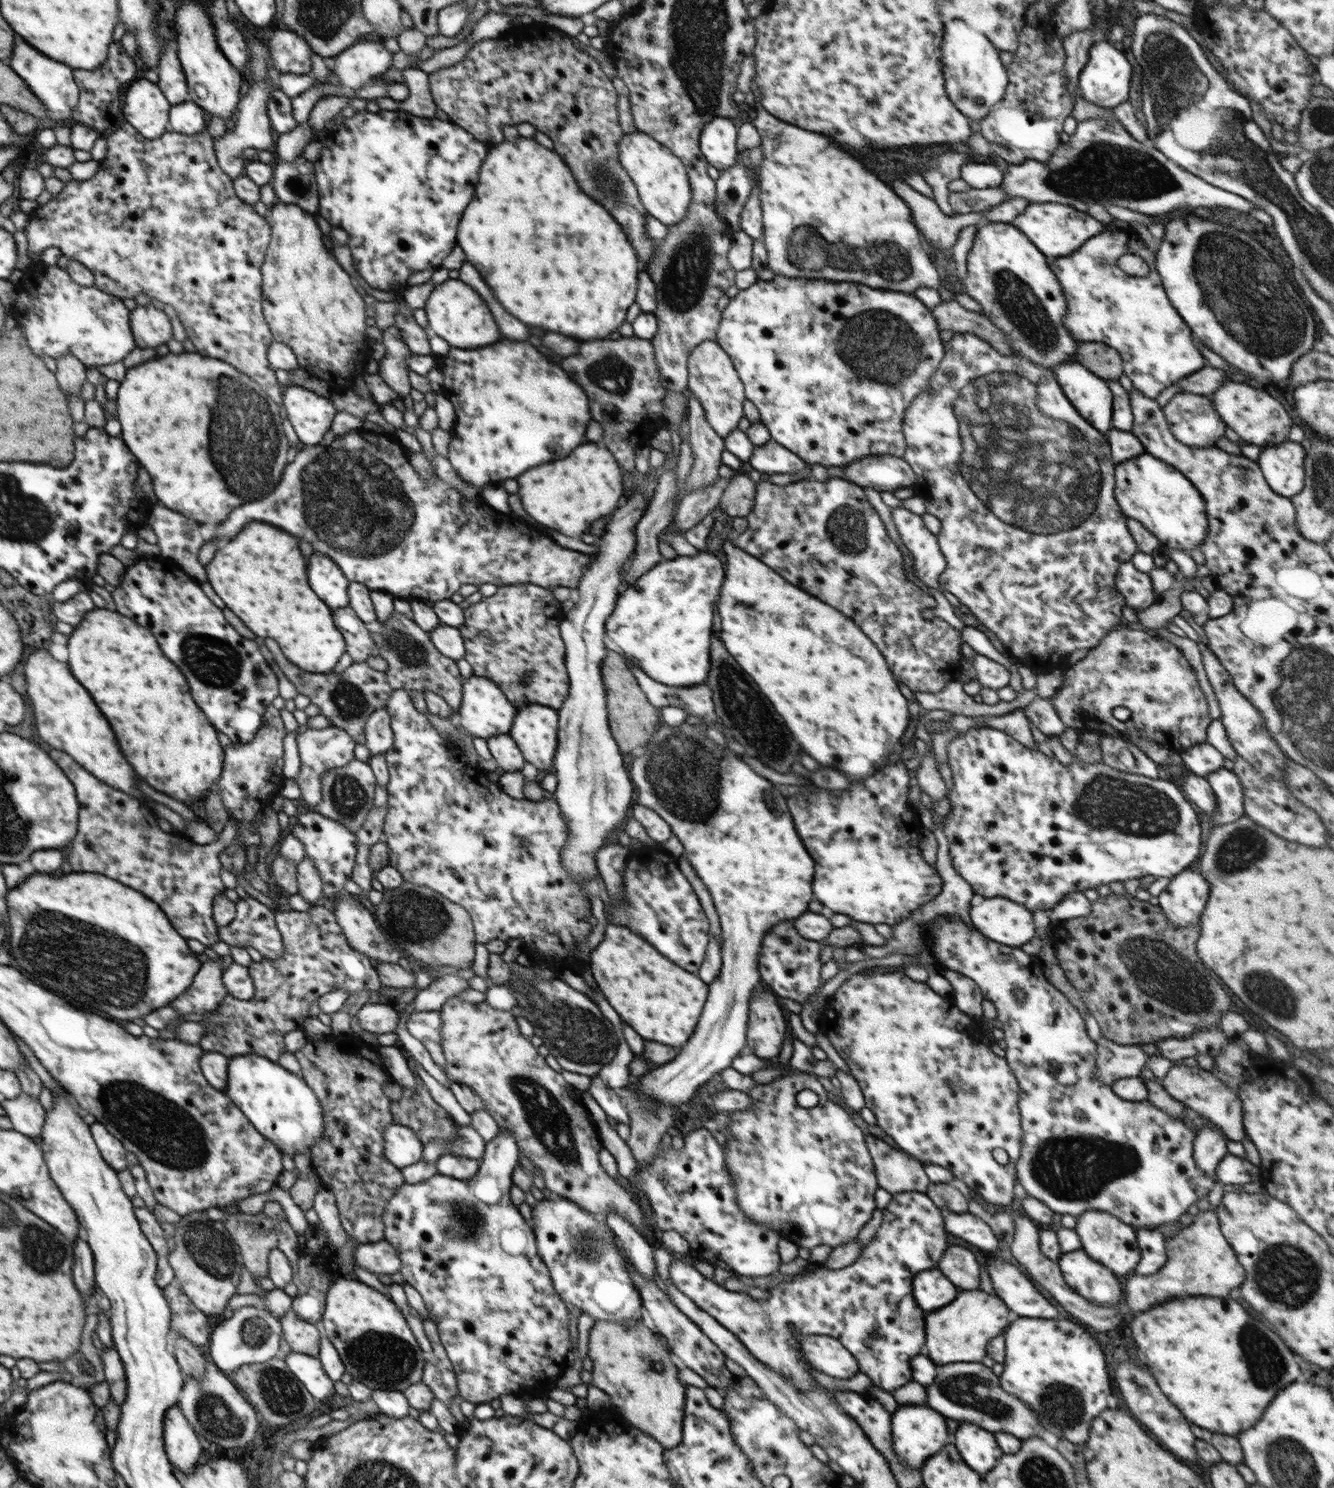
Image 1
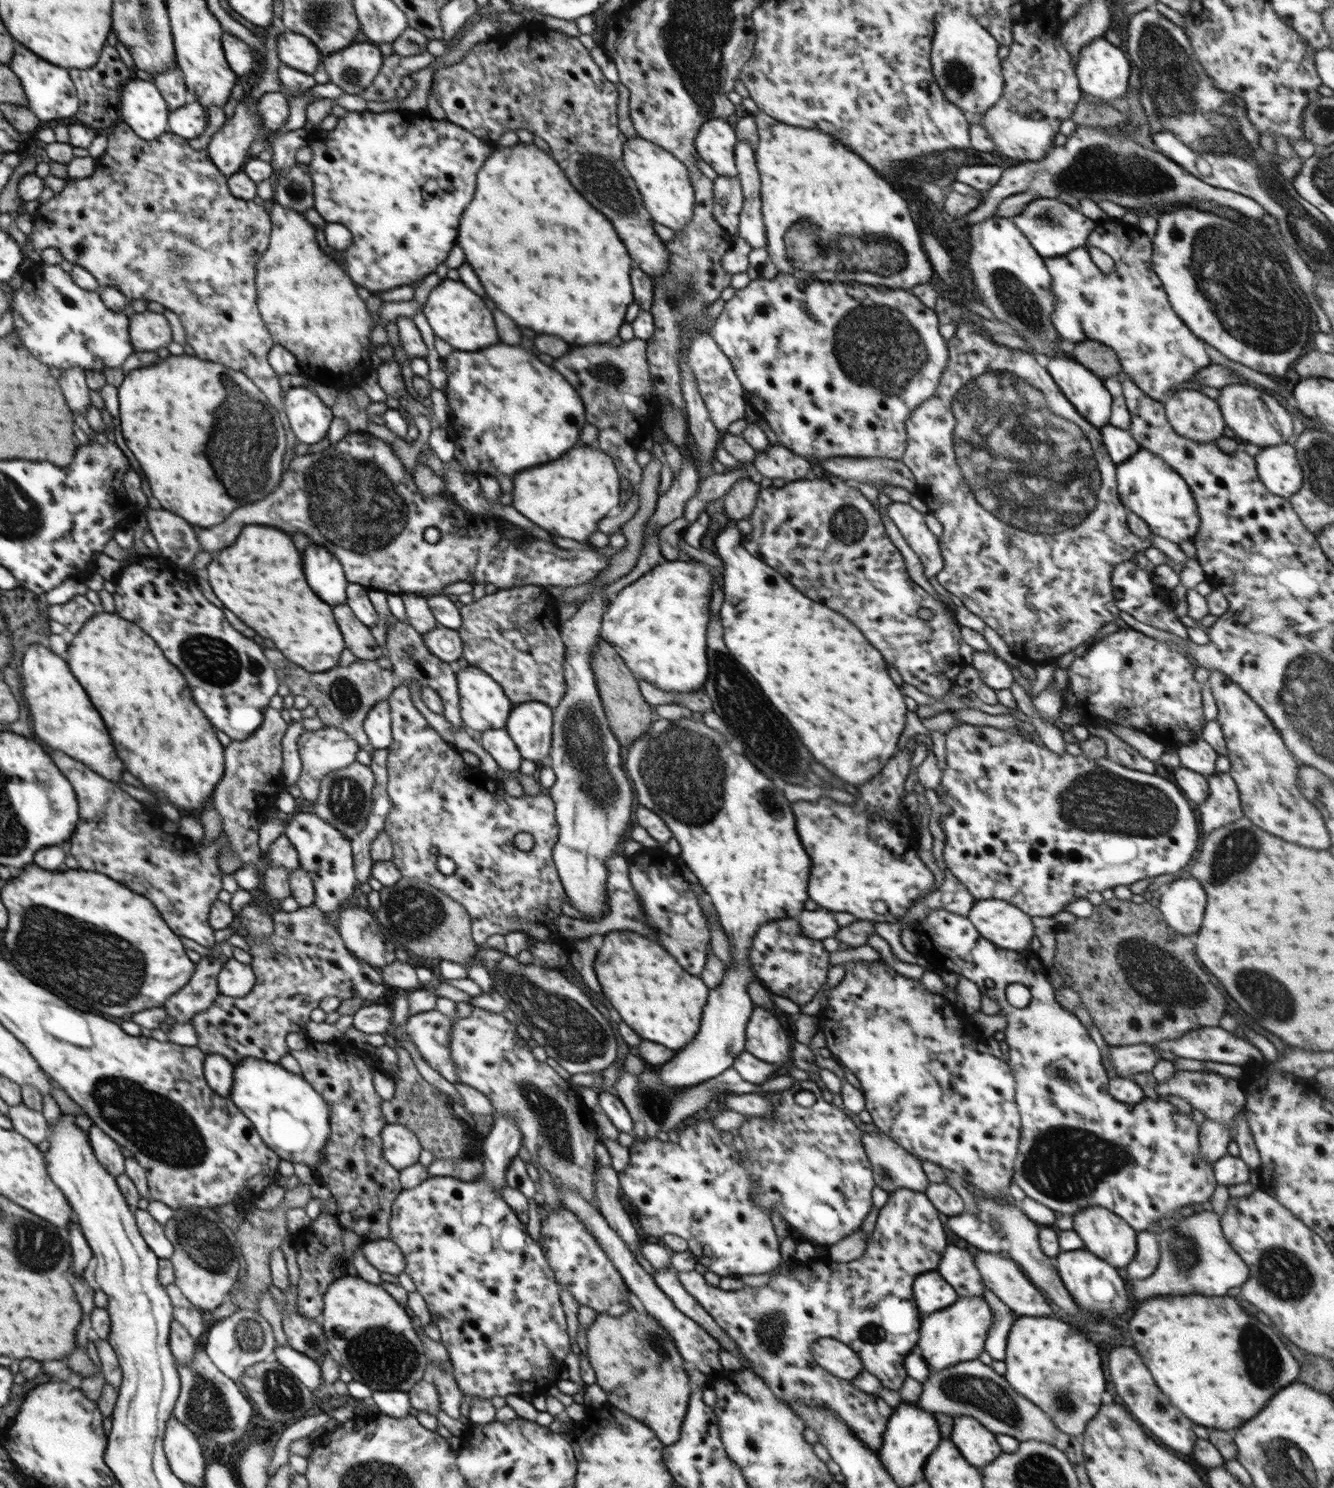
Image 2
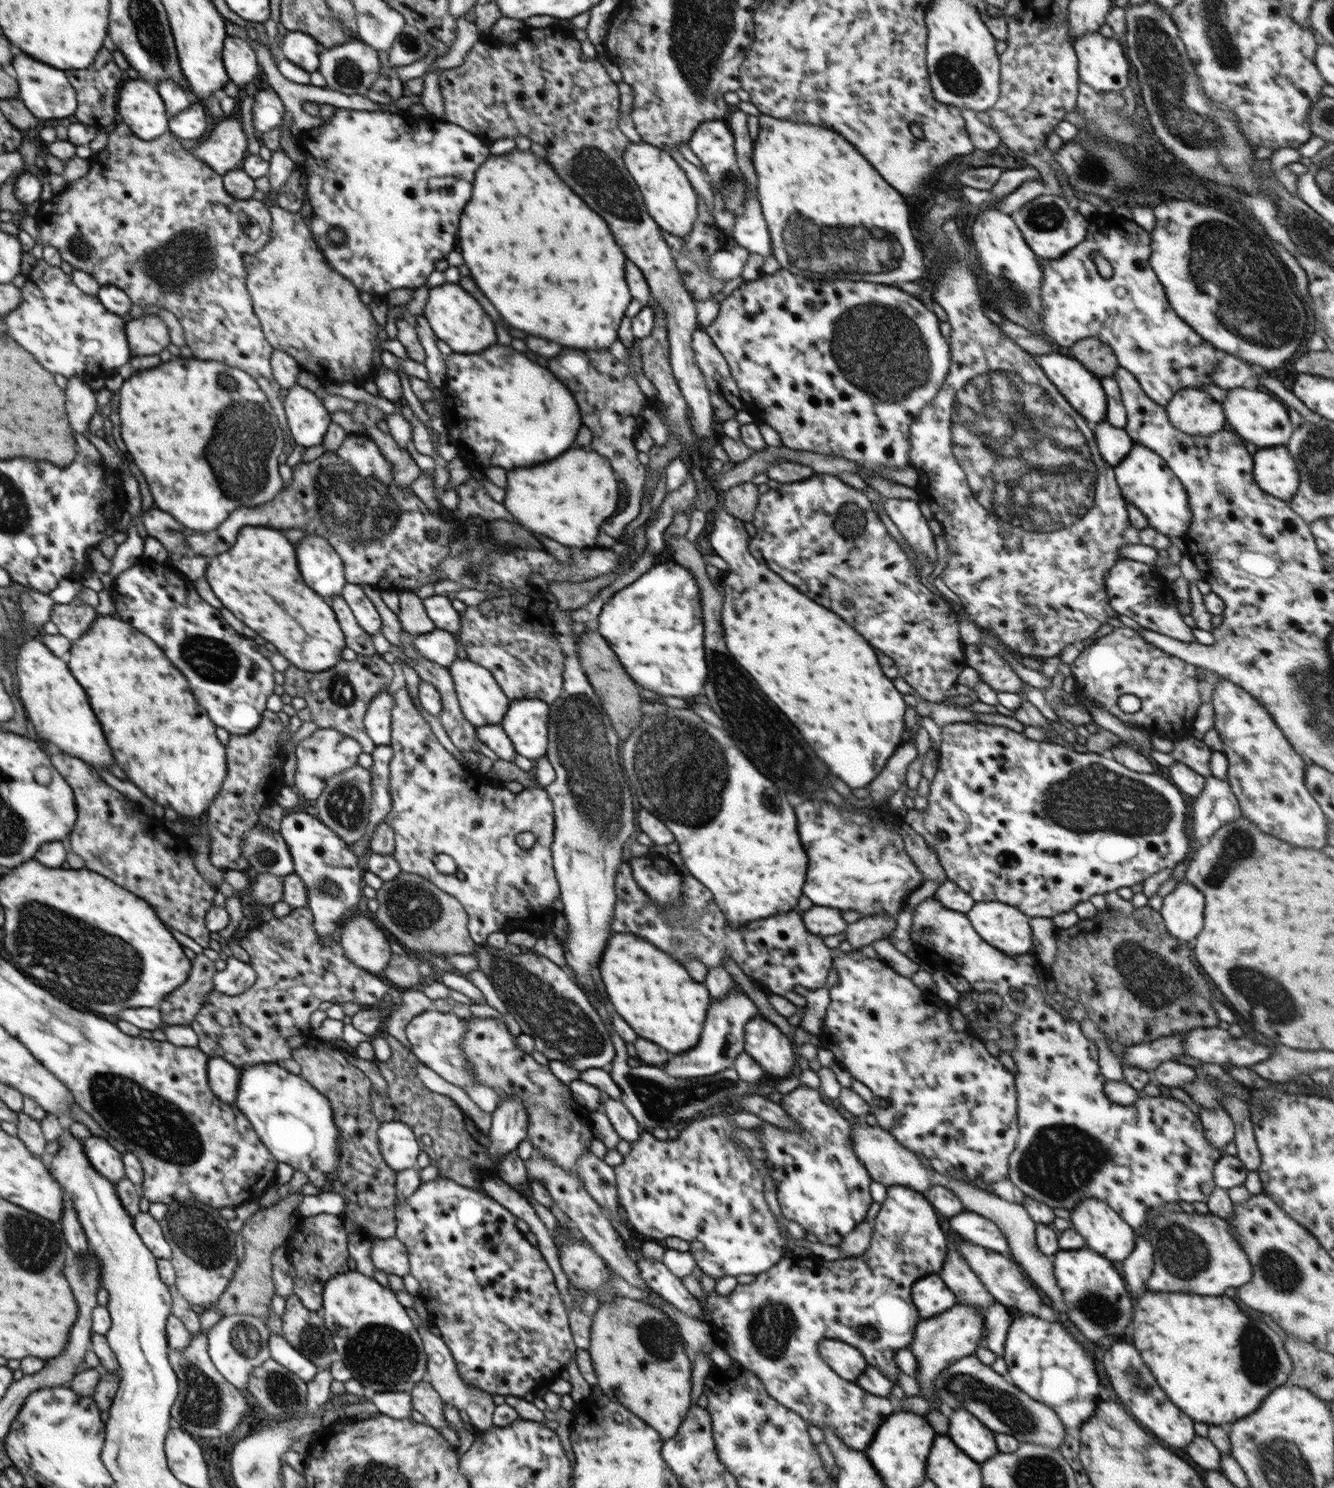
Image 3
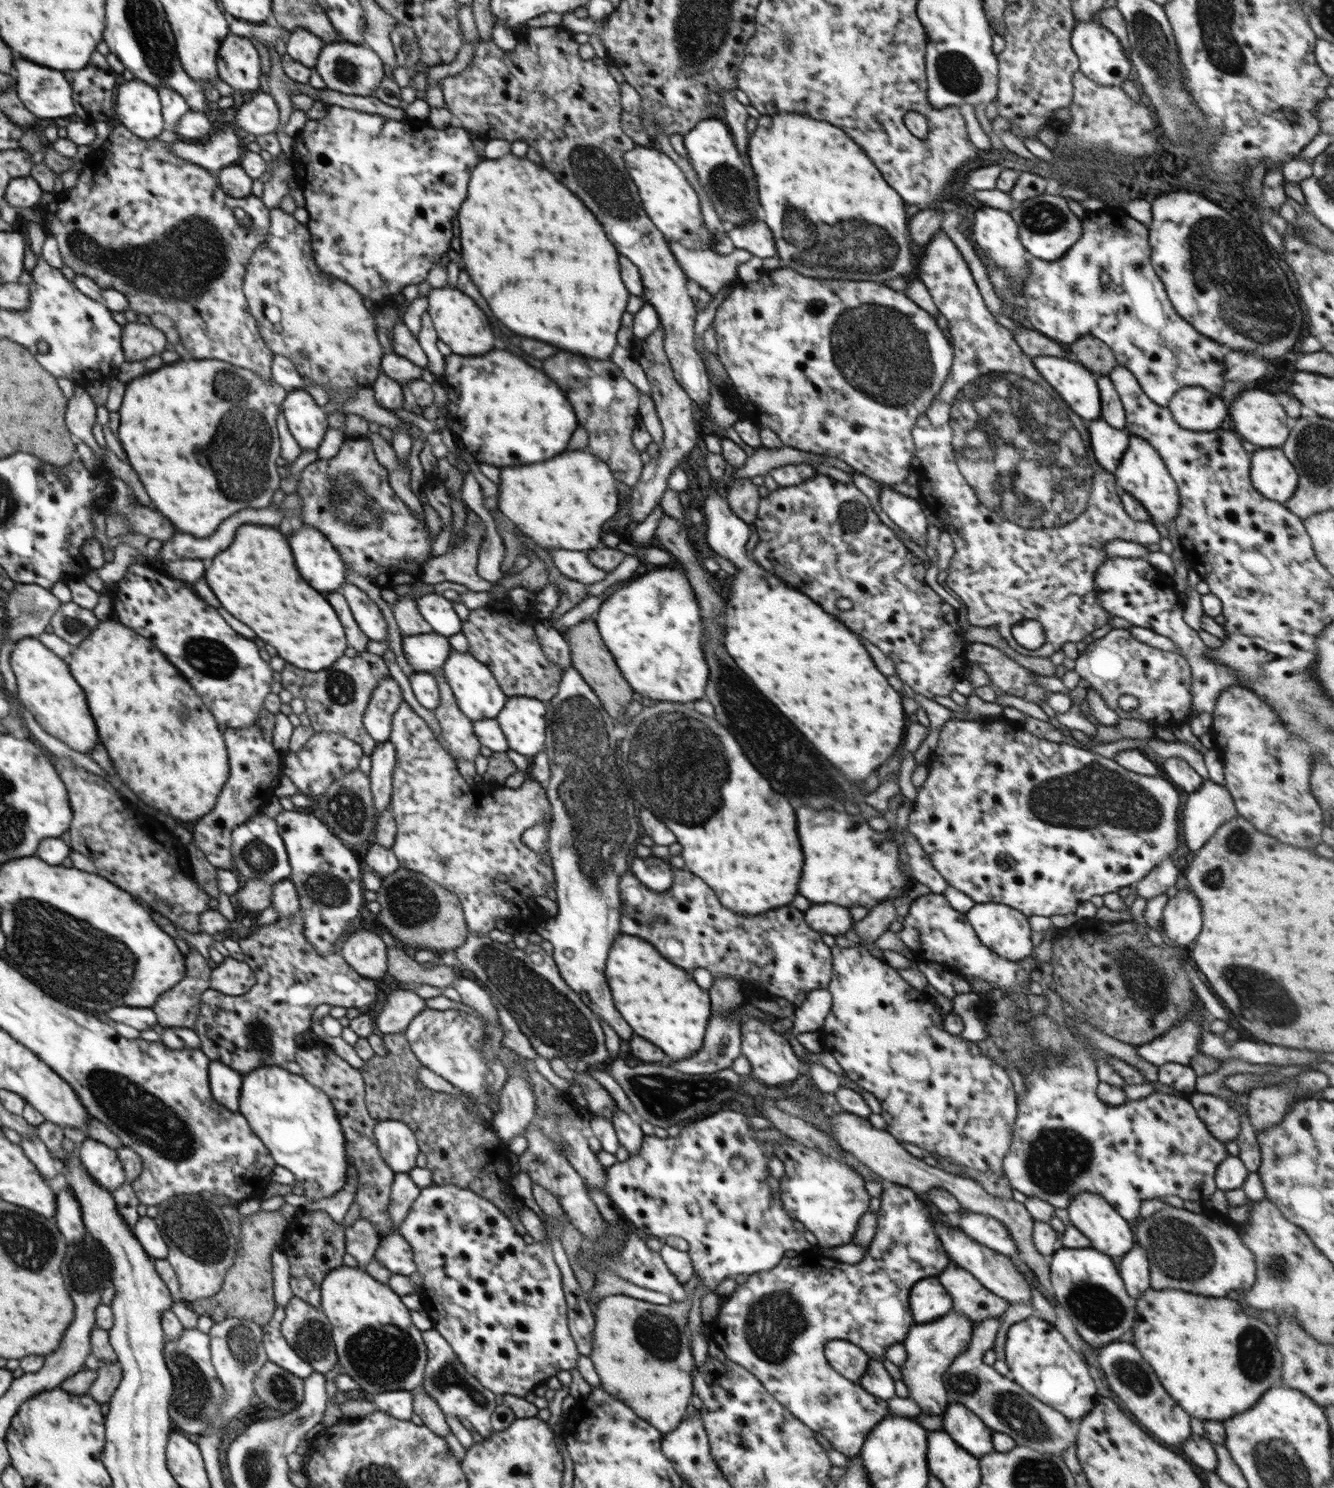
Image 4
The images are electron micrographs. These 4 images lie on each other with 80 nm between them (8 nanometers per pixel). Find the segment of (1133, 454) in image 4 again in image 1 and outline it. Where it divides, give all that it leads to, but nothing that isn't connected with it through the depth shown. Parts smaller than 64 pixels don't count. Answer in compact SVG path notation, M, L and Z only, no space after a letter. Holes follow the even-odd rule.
M1145 452L1116 464L1114 496L1122 514L1145 526L1145 529L1161 542L1160 549L1167 546L1168 549L1177 548L1188 552L1193 548L1199 548L1209 533L1206 503L1200 491L1178 470L1150 453Z

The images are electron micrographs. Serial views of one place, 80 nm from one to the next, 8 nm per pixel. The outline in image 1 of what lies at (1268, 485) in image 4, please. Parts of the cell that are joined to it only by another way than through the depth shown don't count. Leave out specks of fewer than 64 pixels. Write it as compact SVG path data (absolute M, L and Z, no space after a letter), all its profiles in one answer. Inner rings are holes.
M1286 440L1278 446L1266 448L1259 455L1257 464L1270 488L1290 499L1304 488L1304 459L1304 448Z

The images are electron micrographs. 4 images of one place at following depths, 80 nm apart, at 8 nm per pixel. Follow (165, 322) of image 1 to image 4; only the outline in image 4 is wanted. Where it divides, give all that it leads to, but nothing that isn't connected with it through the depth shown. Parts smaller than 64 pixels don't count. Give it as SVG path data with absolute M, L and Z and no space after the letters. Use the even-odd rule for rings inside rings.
M130 322L124 326L122 345L129 361L143 361L160 355L166 348L167 335L152 324Z

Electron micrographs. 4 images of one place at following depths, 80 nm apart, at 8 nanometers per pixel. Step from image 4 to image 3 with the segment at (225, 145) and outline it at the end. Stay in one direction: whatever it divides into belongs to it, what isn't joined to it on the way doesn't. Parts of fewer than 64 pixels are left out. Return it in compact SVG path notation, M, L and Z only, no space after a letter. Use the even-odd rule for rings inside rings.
M240 113L220 121L211 131L209 138L198 147L188 150L212 167L216 174L224 176L229 170L238 169L248 155L246 139Z

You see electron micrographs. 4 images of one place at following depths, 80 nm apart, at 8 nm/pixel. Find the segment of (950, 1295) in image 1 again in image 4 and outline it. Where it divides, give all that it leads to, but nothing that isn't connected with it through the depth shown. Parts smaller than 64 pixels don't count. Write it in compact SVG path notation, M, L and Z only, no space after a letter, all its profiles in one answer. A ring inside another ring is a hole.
M936 1277L918 1280L909 1296L910 1310L918 1324L929 1323L943 1317L953 1309L953 1300Z

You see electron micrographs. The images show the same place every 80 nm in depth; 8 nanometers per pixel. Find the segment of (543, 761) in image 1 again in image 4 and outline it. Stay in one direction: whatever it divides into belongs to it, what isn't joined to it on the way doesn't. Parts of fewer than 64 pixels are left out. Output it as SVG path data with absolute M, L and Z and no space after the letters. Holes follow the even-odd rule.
M507 698L496 720L510 750L524 756L536 756L545 748L546 713L544 704L536 698Z

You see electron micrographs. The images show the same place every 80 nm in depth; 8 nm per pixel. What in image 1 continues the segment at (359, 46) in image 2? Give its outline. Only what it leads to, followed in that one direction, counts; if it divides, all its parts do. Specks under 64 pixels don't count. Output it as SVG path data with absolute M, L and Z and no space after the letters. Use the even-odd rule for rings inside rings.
M358 42L334 57L334 74L346 89L357 90L366 85L372 77L382 75L391 68L392 56L394 52L388 50L382 42Z

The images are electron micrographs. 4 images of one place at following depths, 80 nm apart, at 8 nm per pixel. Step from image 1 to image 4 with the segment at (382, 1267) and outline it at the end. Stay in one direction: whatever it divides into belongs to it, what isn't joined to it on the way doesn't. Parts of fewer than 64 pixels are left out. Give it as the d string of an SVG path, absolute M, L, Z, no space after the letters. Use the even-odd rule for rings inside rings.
M398 1233L384 1236L375 1250L374 1257L391 1274L410 1276L416 1272L415 1259L410 1243Z

